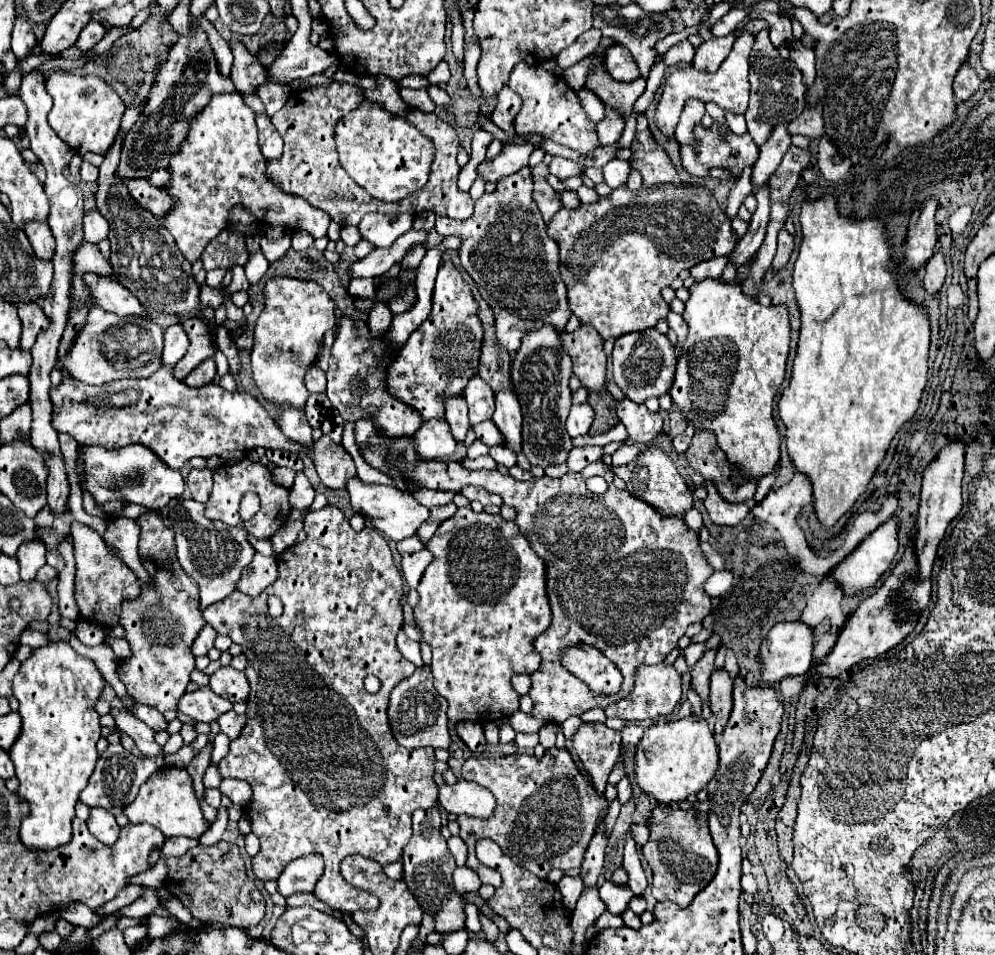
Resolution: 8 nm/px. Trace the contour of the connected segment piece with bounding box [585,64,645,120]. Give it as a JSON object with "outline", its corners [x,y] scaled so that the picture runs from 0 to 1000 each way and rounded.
{"outline":[[[602,67],[598,69],[588,84],[588,92],[596,94],[600,98],[600,103],[612,111],[614,115],[618,115],[620,119],[626,121],[626,126],[630,126],[634,121],[636,109],[638,105],[646,98],[648,94],[648,84],[640,82],[636,86],[622,86],[618,82],[614,82],[614,77],[610,77],[610,73]]]}

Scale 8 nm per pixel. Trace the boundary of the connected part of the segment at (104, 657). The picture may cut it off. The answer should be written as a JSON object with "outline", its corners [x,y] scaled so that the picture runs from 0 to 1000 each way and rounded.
{"outline":[[[71,666],[69,674],[71,674],[79,685],[91,687],[91,689],[97,693],[102,706],[108,710],[110,718],[118,725],[120,731],[130,731],[130,727],[128,727],[124,714],[118,710],[118,687],[116,687],[116,683],[112,683],[112,676],[108,676],[108,674],[99,674],[99,676],[93,676],[93,679],[91,679],[91,676],[81,674],[75,666]]]}

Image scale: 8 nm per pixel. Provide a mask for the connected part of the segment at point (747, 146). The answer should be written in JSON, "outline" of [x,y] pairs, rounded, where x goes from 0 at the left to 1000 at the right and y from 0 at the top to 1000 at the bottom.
{"outline":[[[717,128],[715,134],[709,134],[707,130],[701,130],[696,134],[698,140],[698,151],[684,151],[684,168],[686,168],[686,176],[694,182],[694,184],[711,184],[713,176],[729,176],[737,186],[743,186],[745,180],[751,174],[757,174],[759,168],[763,165],[763,153],[757,149],[757,145],[749,138],[745,142],[737,140],[735,136],[731,138],[723,138],[723,130]]]}

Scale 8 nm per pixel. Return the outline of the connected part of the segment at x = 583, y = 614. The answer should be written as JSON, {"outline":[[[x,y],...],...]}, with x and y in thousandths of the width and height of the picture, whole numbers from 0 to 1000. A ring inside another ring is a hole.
{"outline":[[[431,482],[421,484],[417,488],[401,486],[409,501],[417,501],[417,505],[435,511],[435,513],[455,513],[461,515],[467,509],[479,509],[489,515],[497,515],[506,521],[506,528],[518,530],[520,534],[520,551],[524,559],[532,565],[534,574],[550,588],[550,622],[556,639],[554,655],[538,670],[538,681],[544,685],[544,697],[534,706],[534,725],[532,729],[538,735],[536,748],[538,752],[556,752],[560,756],[570,754],[572,750],[584,750],[592,741],[608,741],[612,737],[630,731],[638,718],[640,699],[646,695],[662,695],[668,687],[680,679],[680,670],[688,664],[690,655],[696,651],[705,651],[715,639],[715,628],[707,616],[709,607],[717,601],[713,586],[709,584],[703,561],[688,549],[684,540],[666,540],[654,528],[634,519],[630,513],[622,513],[616,509],[616,494],[604,482],[592,486],[584,494],[570,494],[564,501],[552,501],[550,496],[544,501],[534,501],[530,505],[522,505],[514,498],[506,498],[499,492],[469,492],[461,484],[445,484]],[[592,498],[606,498],[612,505],[612,513],[606,519],[598,519],[588,511],[588,503]],[[592,672],[602,676],[614,693],[618,693],[626,706],[626,720],[616,729],[594,727],[582,710],[566,702],[562,695],[562,681],[574,674]]]}

